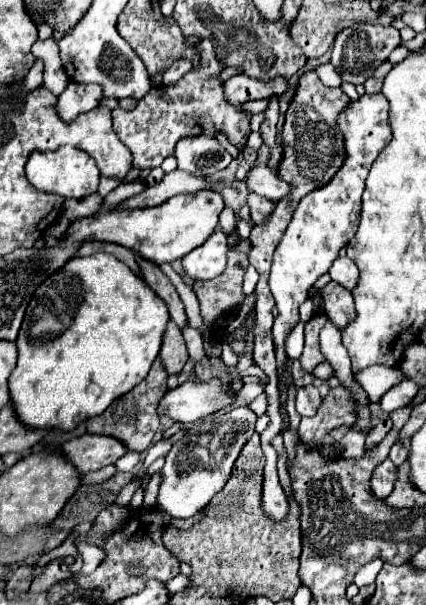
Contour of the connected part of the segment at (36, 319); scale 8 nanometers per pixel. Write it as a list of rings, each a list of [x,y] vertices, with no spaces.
[[[106,253],[74,257],[62,271],[50,275],[28,303],[16,339],[18,365],[8,381],[16,417],[28,429],[74,431],[82,421],[102,415],[116,397],[130,391],[148,375],[168,321],[166,305],[122,261]]]

